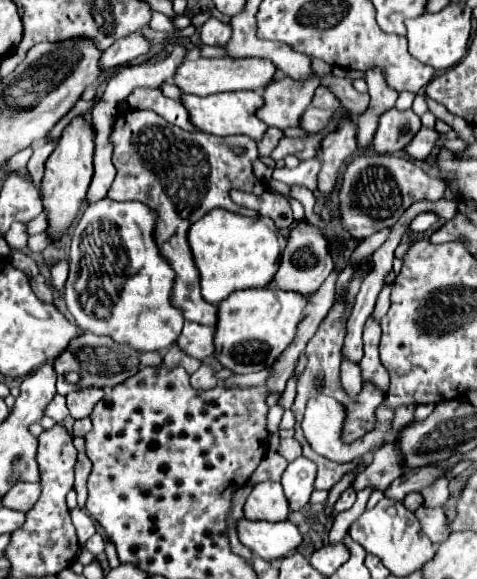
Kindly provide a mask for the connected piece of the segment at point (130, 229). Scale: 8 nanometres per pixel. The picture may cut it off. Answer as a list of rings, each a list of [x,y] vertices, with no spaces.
[[[111,199],[91,203],[81,215],[71,237],[69,279],[65,283],[65,305],[81,329],[95,335],[109,335],[119,343],[131,345],[137,353],[169,347],[183,327],[183,315],[169,303],[175,273],[159,255],[153,227],[155,213],[143,203],[117,203]]]

